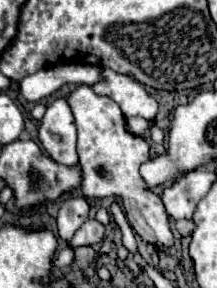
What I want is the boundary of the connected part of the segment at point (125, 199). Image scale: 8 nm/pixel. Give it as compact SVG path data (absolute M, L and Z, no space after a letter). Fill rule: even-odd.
M78 86L72 92L72 114L78 128L78 158L84 168L90 168L90 172L84 172L82 196L96 200L114 196L124 206L128 224L142 238L142 242L158 248L170 248L174 244L174 236L168 226L164 204L154 190L146 188L138 172L140 164L150 158L148 144L140 136L128 132L126 118L118 104L108 96L94 94L90 86Z

